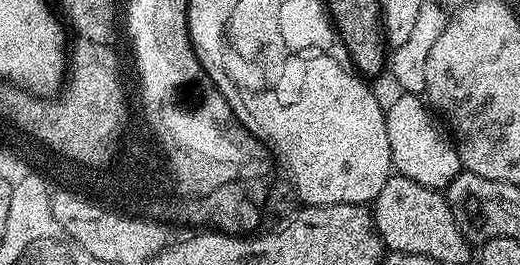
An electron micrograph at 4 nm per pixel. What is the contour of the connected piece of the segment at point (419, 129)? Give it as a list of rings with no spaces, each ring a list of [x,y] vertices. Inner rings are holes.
[[[400,92],[398,96],[399,98],[391,106],[388,104],[385,109],[394,172],[430,189],[446,190],[447,184],[461,172],[459,153],[449,140],[448,134],[439,130],[440,122],[436,114],[425,104],[422,96],[406,92]]]

